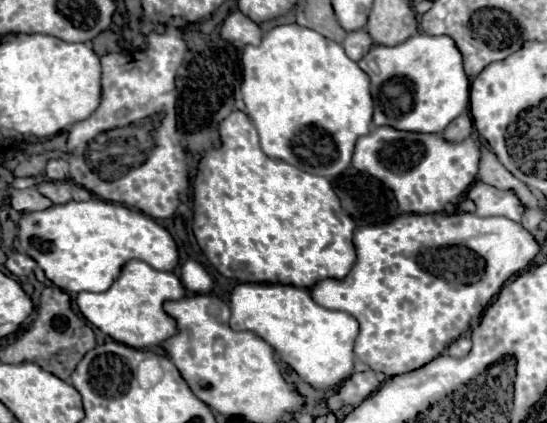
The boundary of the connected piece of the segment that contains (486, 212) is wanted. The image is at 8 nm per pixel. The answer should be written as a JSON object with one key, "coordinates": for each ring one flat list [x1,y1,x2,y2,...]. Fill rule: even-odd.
{"coordinates":[[475,182,467,192,467,198,477,204,475,214,479,216,505,216,515,222,521,220,523,206,519,206,519,200,511,190,495,190,493,186]]}

